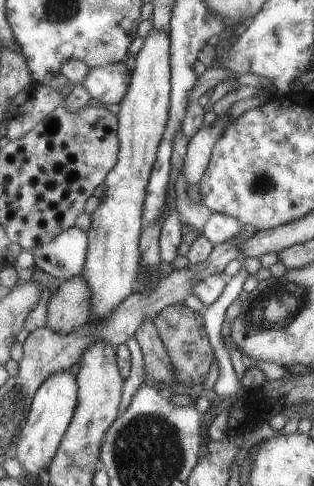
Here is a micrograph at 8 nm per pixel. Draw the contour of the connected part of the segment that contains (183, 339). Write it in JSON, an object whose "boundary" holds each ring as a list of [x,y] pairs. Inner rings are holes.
{"boundary":[[[179,302],[162,308],[152,320],[170,360],[173,382],[184,387],[194,387],[204,383],[212,364],[213,351],[208,343],[200,312],[192,312],[183,302]]]}

